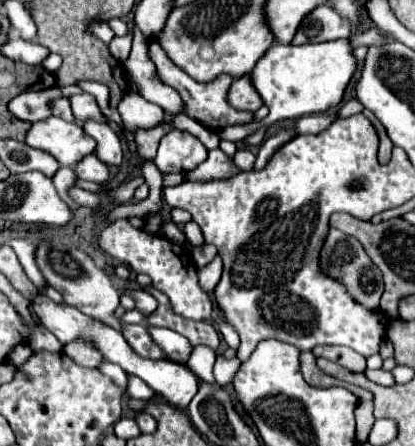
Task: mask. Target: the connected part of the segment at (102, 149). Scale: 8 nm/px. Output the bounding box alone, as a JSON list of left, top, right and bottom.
[83,119,123,167]

